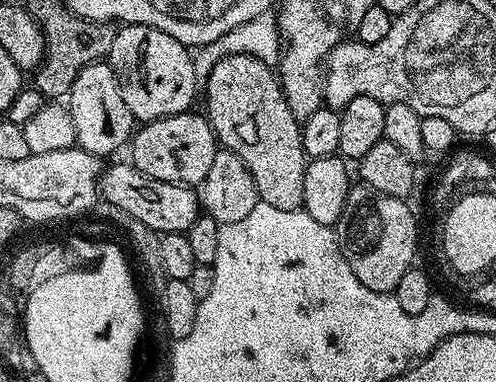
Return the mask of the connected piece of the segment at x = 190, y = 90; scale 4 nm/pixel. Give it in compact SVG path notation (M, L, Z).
M127 23L118 27L116 37L112 41L108 62L118 78L124 105L128 105L135 120L151 123L153 119L163 119L169 115L184 113L195 106L194 86L199 86L200 81L194 72L194 55L191 48L176 41L176 37L168 37L168 33L155 27Z

